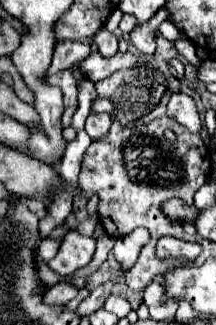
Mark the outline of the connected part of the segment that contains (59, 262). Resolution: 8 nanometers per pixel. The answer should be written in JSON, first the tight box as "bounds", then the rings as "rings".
{"bounds":[48,230,95,276],"rings":[[[67,230],[57,256],[49,261],[48,266],[53,272],[67,276],[77,268],[85,266],[95,252],[95,240],[79,234],[77,230]]]}

